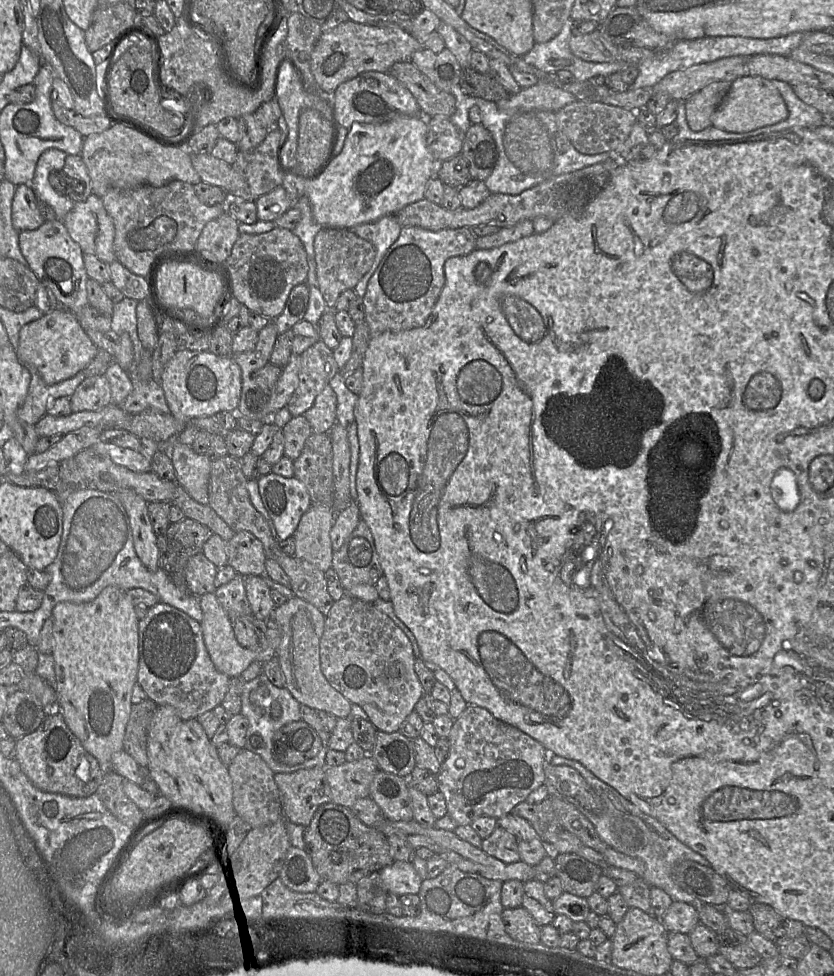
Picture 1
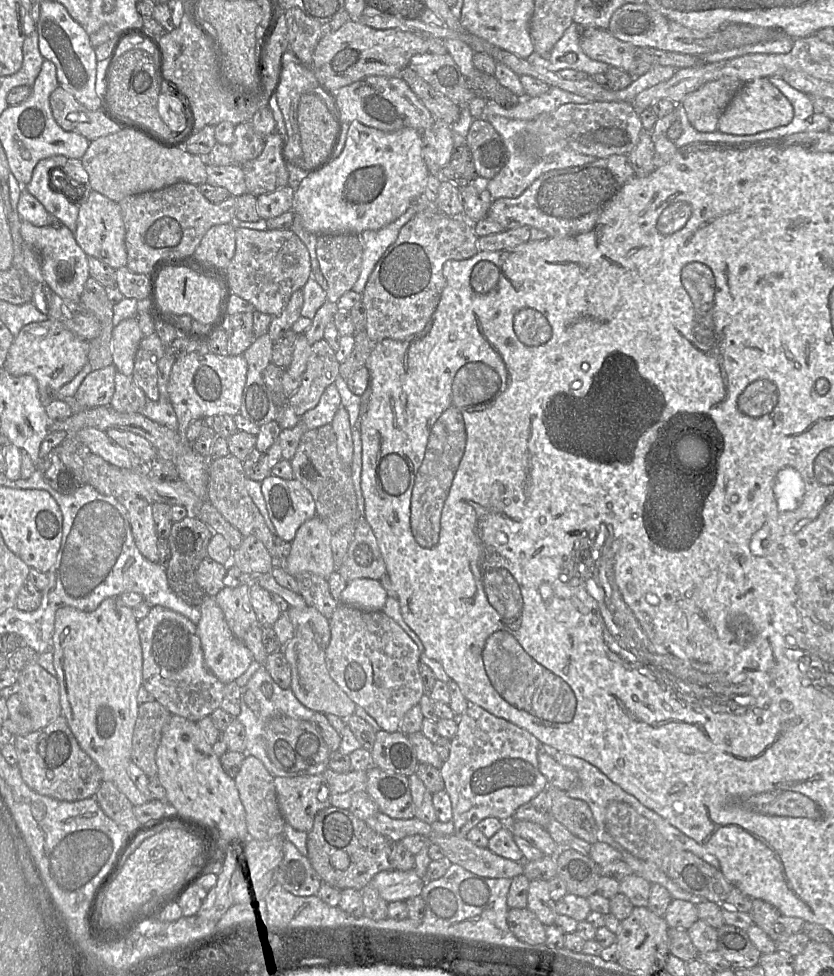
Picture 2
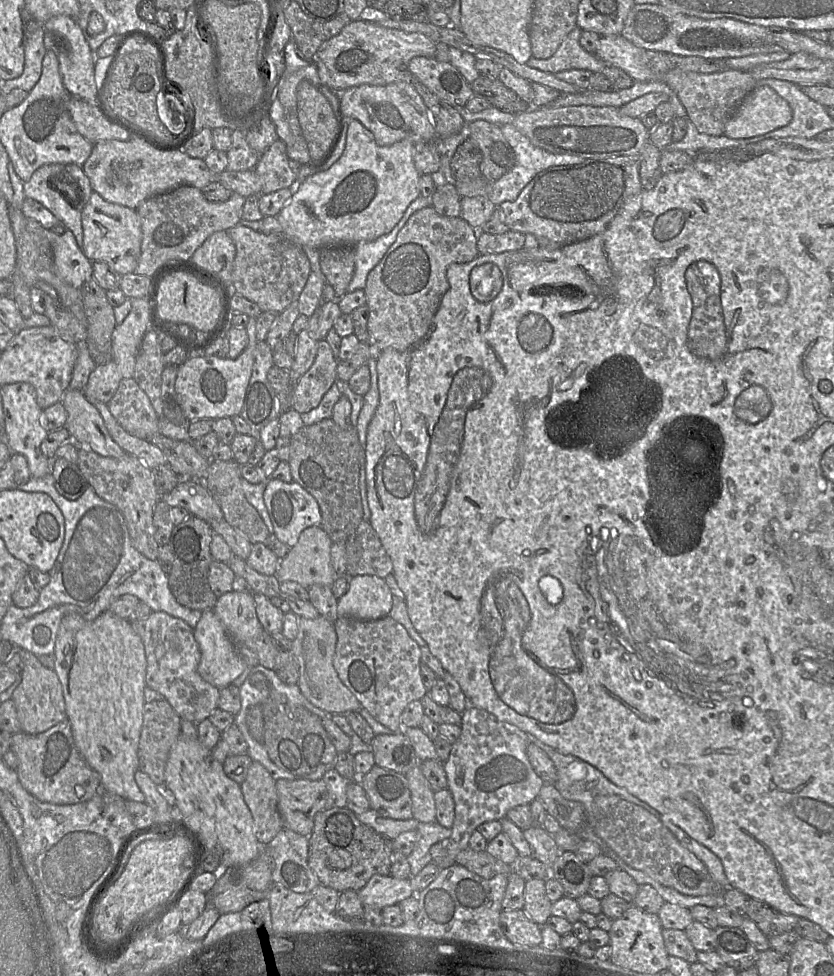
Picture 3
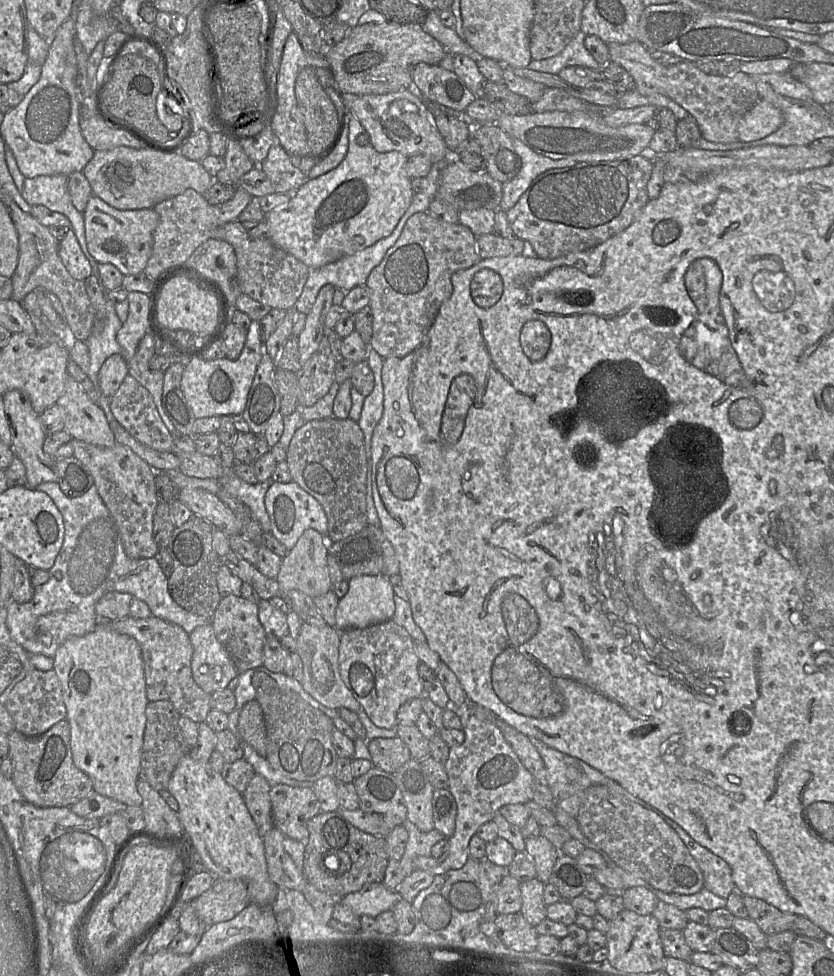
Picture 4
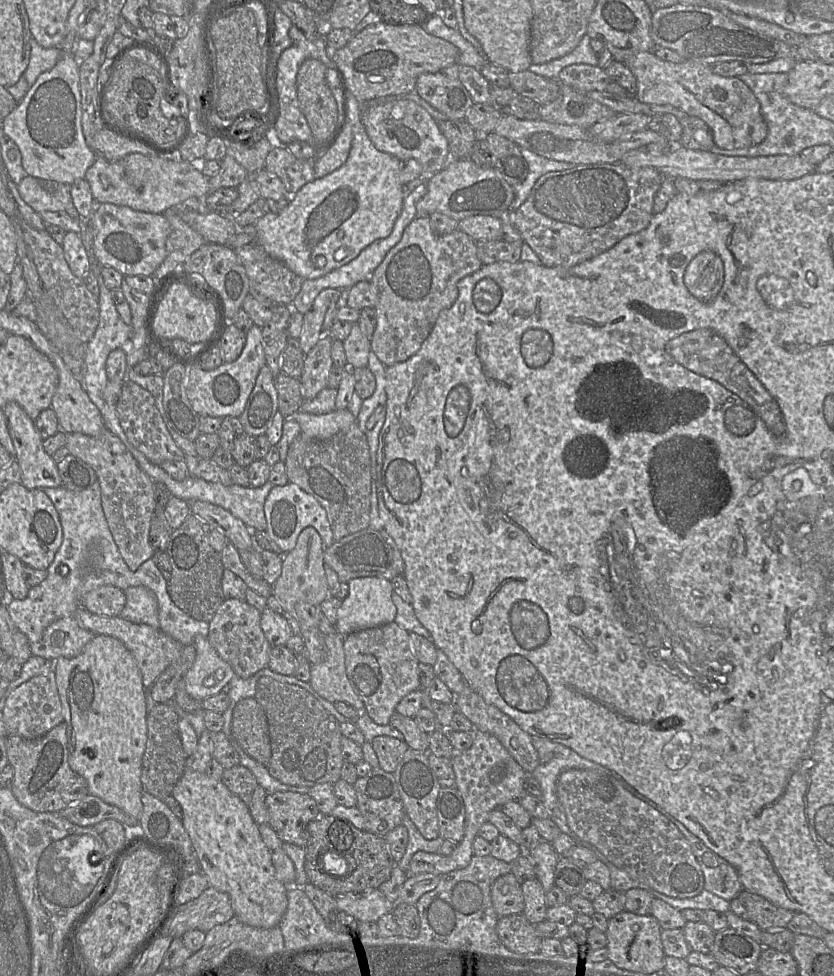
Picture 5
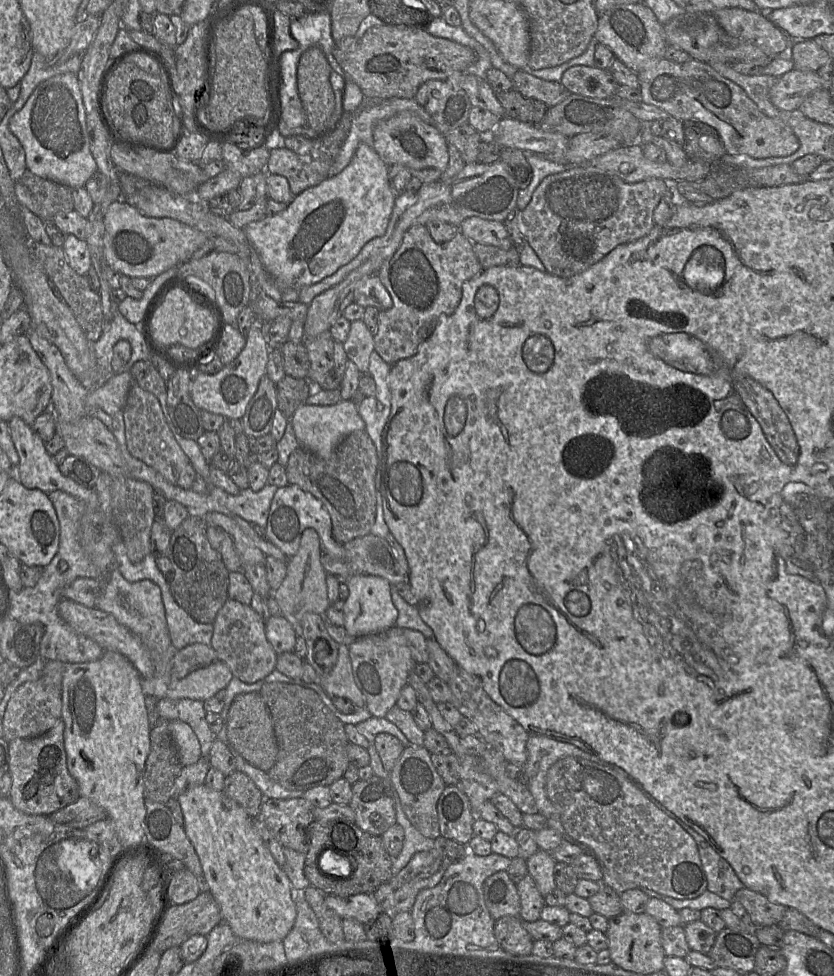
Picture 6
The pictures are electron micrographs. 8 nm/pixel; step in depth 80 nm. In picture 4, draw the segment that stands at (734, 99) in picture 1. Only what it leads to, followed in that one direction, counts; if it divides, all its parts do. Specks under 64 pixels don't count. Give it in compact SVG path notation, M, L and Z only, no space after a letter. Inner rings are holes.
M759 99L739 122L739 141L751 142L764 138L779 129L784 121L784 115L778 108Z

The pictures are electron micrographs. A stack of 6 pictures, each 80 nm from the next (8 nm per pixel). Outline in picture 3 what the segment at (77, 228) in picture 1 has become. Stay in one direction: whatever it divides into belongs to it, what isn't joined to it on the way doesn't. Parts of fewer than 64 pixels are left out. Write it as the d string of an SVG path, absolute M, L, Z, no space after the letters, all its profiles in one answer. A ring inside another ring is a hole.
M93 191L81 210L81 220L84 255L92 262L107 263L120 275L134 273L141 255L142 243L141 222L136 210L108 202Z

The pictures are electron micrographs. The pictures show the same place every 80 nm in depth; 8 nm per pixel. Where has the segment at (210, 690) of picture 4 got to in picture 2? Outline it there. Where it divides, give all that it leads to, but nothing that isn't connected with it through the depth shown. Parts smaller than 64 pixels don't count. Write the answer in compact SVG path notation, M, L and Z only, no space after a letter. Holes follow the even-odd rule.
M206 596L201 606L201 618L197 624L198 636L204 655L207 669L222 683L235 681L250 666L254 660L252 652L238 640L231 632L222 609L217 604L215 597Z

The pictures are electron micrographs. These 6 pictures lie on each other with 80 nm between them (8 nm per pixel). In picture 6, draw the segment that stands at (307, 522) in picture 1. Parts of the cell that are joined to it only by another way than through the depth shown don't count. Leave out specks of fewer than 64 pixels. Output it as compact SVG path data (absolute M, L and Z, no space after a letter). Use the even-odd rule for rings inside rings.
M307 528L301 536L297 553L287 560L286 576L280 587L269 597L274 597L281 614L293 626L296 635L301 636L300 622L306 613L323 615L330 606L327 596L326 571L321 563L322 548L318 533Z

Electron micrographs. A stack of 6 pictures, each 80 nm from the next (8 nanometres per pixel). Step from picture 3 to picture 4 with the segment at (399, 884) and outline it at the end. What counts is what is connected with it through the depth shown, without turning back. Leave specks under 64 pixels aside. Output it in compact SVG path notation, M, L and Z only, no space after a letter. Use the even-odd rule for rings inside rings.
M375 882L343 896L340 902L359 916L368 915L376 918L380 913L392 909L399 899L397 891L389 890L383 882Z

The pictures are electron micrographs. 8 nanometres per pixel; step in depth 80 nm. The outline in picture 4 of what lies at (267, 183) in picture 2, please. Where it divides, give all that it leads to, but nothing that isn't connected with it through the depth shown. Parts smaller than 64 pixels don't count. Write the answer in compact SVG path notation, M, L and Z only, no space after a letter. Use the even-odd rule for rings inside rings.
M279 143L273 144L269 149L266 158L256 166L259 166L266 174L272 183L275 193L293 193L309 180L308 174L303 173L293 166L290 160L290 154Z

